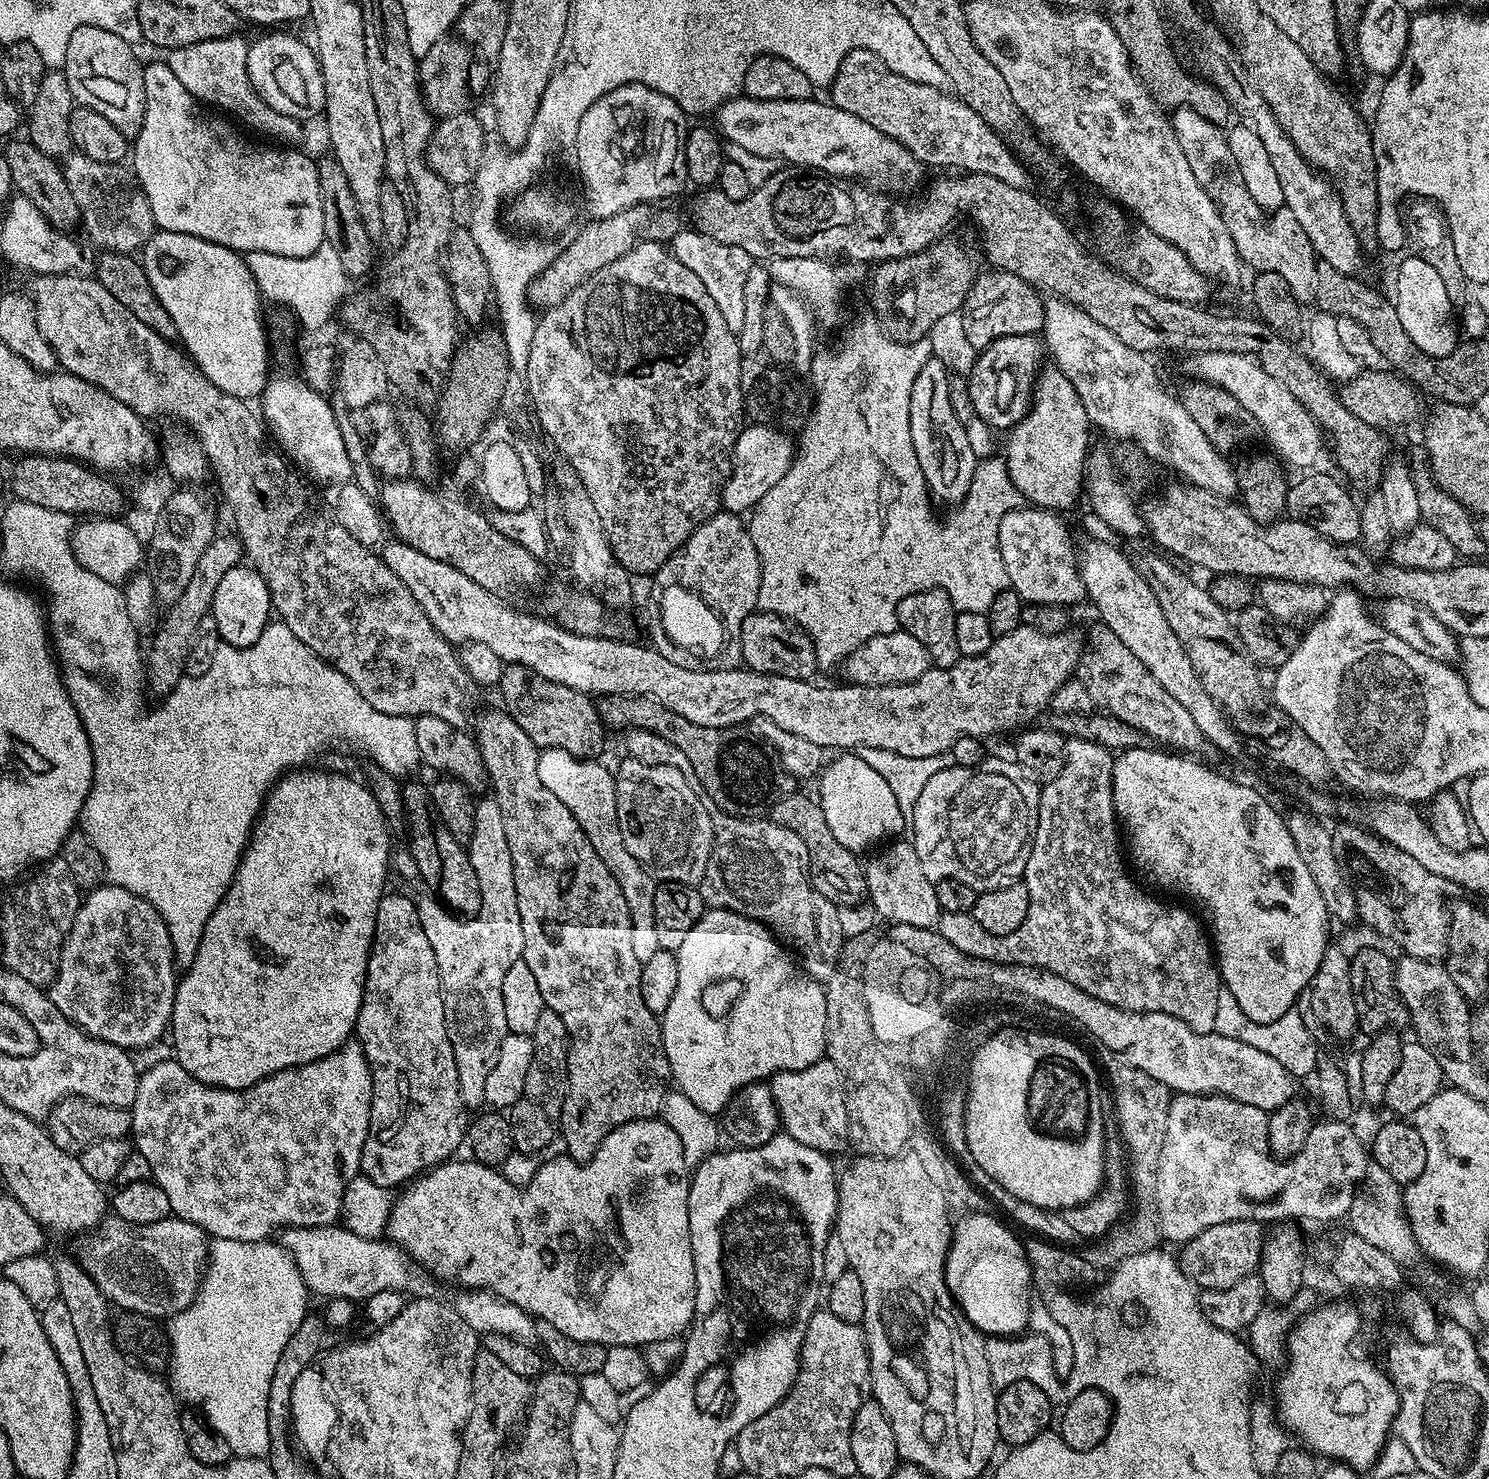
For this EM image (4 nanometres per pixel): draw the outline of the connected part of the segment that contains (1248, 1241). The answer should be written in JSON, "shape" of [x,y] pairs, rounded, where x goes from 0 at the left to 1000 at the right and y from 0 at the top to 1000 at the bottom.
{"shape":[[[843,824],[813,829],[801,838],[797,839],[792,844],[792,858],[806,872],[823,872],[823,870],[829,870],[829,867],[834,867],[834,864],[842,862],[846,858],[846,849],[849,847],[850,838],[849,830]]]}

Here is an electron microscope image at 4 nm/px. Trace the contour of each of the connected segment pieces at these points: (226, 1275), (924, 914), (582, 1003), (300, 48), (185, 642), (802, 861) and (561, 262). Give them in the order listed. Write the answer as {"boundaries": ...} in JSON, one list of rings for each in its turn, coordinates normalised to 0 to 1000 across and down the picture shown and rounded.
{"boundaries":[[[[154,837],[143,838],[140,842],[138,857],[129,882],[112,893],[111,900],[116,909],[114,938],[126,951],[135,949],[139,964],[154,976],[156,985],[176,987],[181,980],[181,967],[179,964],[179,945],[181,932],[187,918],[195,907],[195,902],[208,889],[208,874],[197,851],[186,840],[180,838],[160,840]]],[[[598,569],[594,575],[591,575],[584,583],[581,585],[582,594],[582,606],[585,613],[588,615],[592,621],[596,621],[597,624],[619,626],[620,627],[629,627],[631,624],[632,615],[629,610],[628,597],[619,589],[619,584],[617,581],[616,575],[612,569]]],[[[340,481],[325,481],[318,487],[318,500],[322,504],[322,509],[325,515],[325,521],[327,527],[330,527],[330,538],[334,542],[337,548],[337,556],[340,561],[340,569],[343,571],[343,583],[345,586],[345,602],[347,602],[347,609],[348,610],[348,618],[351,623],[351,632],[352,632],[352,645],[351,648],[353,653],[359,659],[361,663],[361,669],[364,669],[365,681],[372,683],[377,691],[380,691],[381,697],[381,742],[379,744],[379,750],[376,754],[375,767],[379,768],[379,776],[381,784],[383,784],[398,784],[400,778],[404,775],[404,772],[415,761],[422,760],[424,757],[437,757],[443,755],[445,742],[449,738],[450,728],[451,724],[447,715],[446,709],[446,698],[444,690],[441,685],[434,683],[434,677],[431,677],[431,669],[430,669],[430,648],[428,645],[426,645],[426,632],[424,631],[424,619],[423,613],[420,610],[420,604],[418,604],[418,599],[410,591],[407,583],[402,580],[402,575],[396,572],[396,567],[388,558],[385,550],[380,548],[377,540],[373,539],[370,534],[367,534],[367,531],[364,529],[364,526],[361,526],[361,513],[363,506],[361,506],[356,496],[345,488],[345,485],[342,484]]],[[[193,20],[178,22],[180,22],[172,28],[170,26],[167,31],[165,47],[168,50],[169,60],[182,73],[187,74],[187,77],[192,77],[202,82],[206,82],[209,78],[214,79],[218,75],[218,53],[210,30],[195,24]]],[[[146,361],[142,366],[136,372],[136,377],[133,377],[133,383],[130,383],[130,389],[128,390],[128,394],[125,399],[122,399],[118,407],[112,409],[113,414],[107,417],[105,427],[101,431],[101,435],[98,438],[98,462],[107,469],[112,469],[116,464],[124,456],[124,451],[128,442],[128,437],[130,434],[130,429],[133,426],[136,418],[138,418],[142,413],[142,405],[144,399],[146,399],[146,394],[149,394],[152,385],[159,383],[164,376],[164,369],[161,363],[158,361],[150,362]]],[[[479,546],[478,550],[480,561],[478,577],[474,583],[474,591],[469,598],[473,612],[476,615],[490,614],[491,617],[497,617],[514,625],[530,642],[533,642],[539,650],[540,657],[553,664],[559,656],[562,639],[566,638],[568,634],[565,632],[565,626],[563,626],[562,612],[553,606],[544,592],[543,575],[539,567],[536,567],[536,564],[530,560],[519,557],[516,553],[491,552],[482,546]]],[[[435,137],[427,138],[424,141],[415,142],[415,145],[396,148],[396,151],[390,154],[390,158],[374,170],[363,185],[355,193],[355,205],[360,210],[367,210],[375,207],[383,196],[385,196],[396,188],[404,180],[410,180],[410,177],[415,177],[418,172],[420,172],[430,162],[434,150],[438,147],[439,141]]]]}

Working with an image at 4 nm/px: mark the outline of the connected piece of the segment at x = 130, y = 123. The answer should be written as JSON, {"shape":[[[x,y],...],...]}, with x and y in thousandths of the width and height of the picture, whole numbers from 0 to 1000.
{"shape":[[[52,18],[50,23],[47,23],[47,28],[44,31],[44,42],[42,45],[42,50],[48,62],[49,68],[52,69],[53,72],[66,74],[69,80],[77,82],[79,88],[87,93],[91,93],[94,90],[97,72],[98,72],[98,64],[97,63],[97,43],[91,39],[91,35],[88,29],[74,20],[69,20],[66,18]]]}

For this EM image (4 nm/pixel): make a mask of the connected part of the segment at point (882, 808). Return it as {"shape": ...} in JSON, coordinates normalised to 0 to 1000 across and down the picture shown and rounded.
{"shape":[[[572,507],[567,508],[554,516],[550,525],[551,538],[549,543],[552,550],[555,550],[555,556],[560,563],[560,567],[568,572],[568,575],[576,577],[580,577],[585,571],[596,569],[597,567],[604,566],[604,562],[608,562],[608,552],[603,545],[603,540],[598,531],[595,531],[595,526],[590,523],[584,517],[579,515],[579,513]]]}

